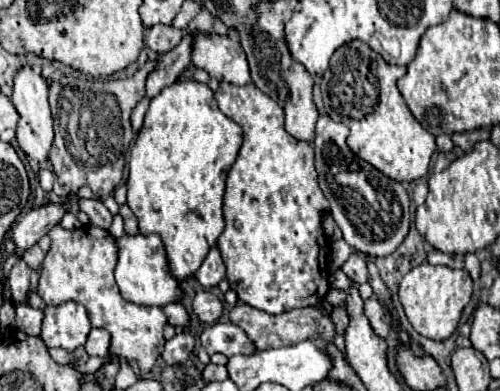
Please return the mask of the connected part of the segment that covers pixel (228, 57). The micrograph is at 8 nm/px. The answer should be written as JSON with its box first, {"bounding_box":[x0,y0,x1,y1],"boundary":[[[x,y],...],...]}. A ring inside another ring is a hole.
{"bounding_box":[191,32,249,84],"boundary":[[[193,32],[191,64],[203,68],[211,78],[225,80],[229,84],[249,84],[249,66],[241,44],[233,38],[219,34]]]}

